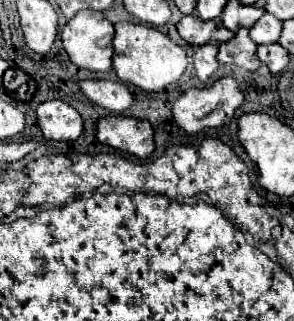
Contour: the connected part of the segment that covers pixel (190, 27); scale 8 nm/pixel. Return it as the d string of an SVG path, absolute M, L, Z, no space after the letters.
M184 16L178 24L178 34L190 44L190 46L202 46L208 42L226 42L232 40L232 32L228 28L224 28L222 20L200 20L194 16Z

